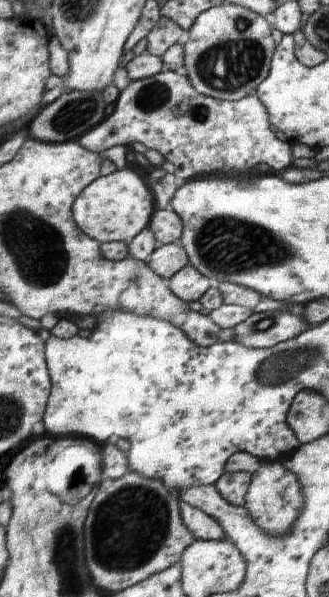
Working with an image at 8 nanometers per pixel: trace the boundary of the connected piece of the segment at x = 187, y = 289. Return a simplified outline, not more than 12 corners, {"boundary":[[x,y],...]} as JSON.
{"boundary":[[191,265],[169,280],[188,304],[200,301],[212,281]]}

